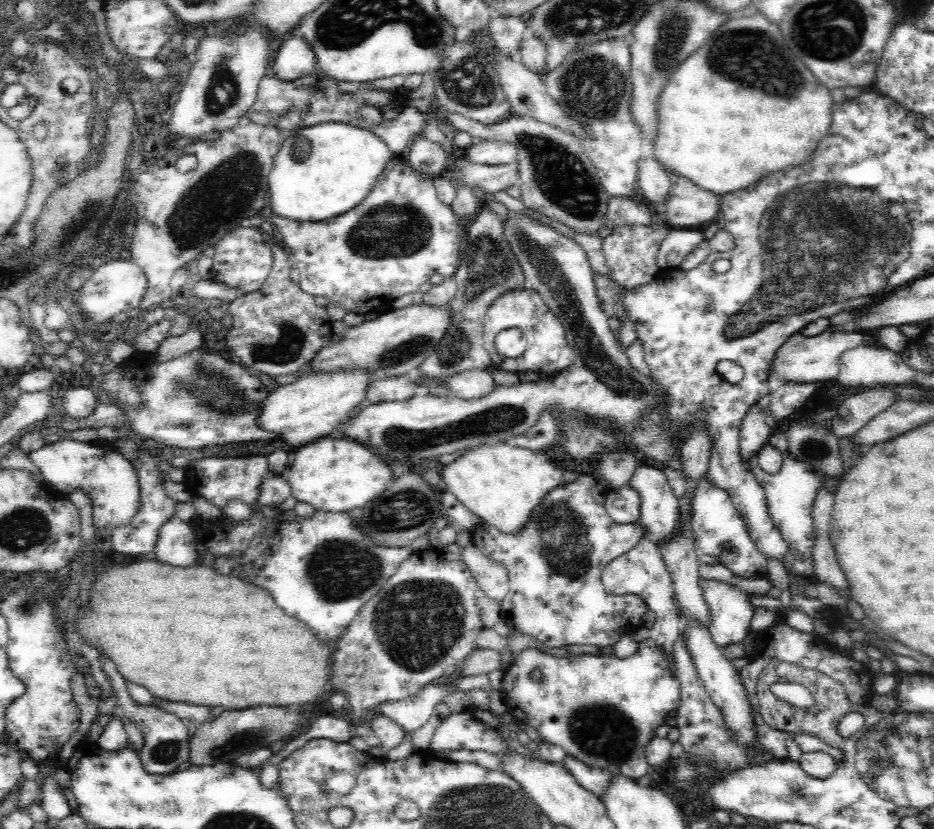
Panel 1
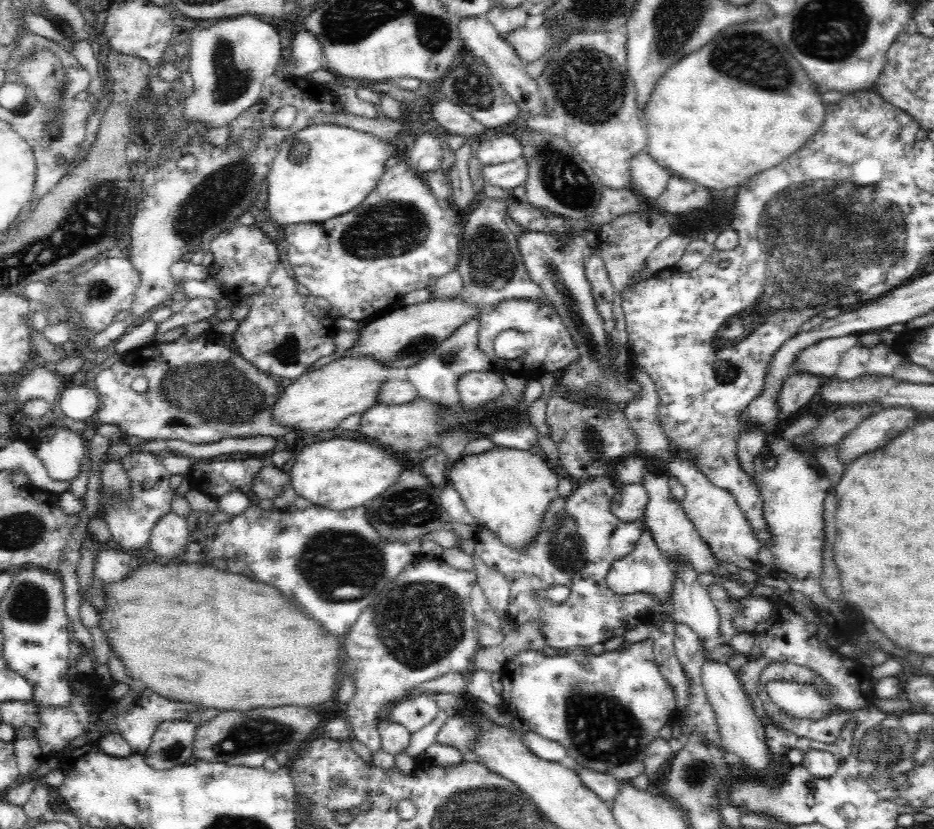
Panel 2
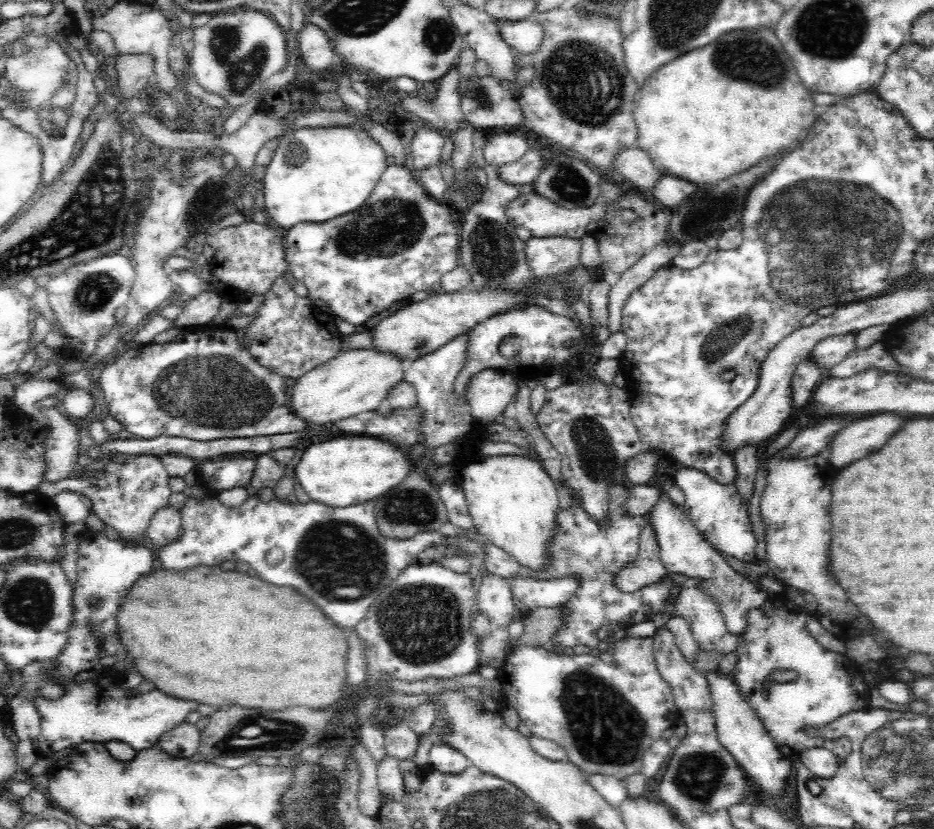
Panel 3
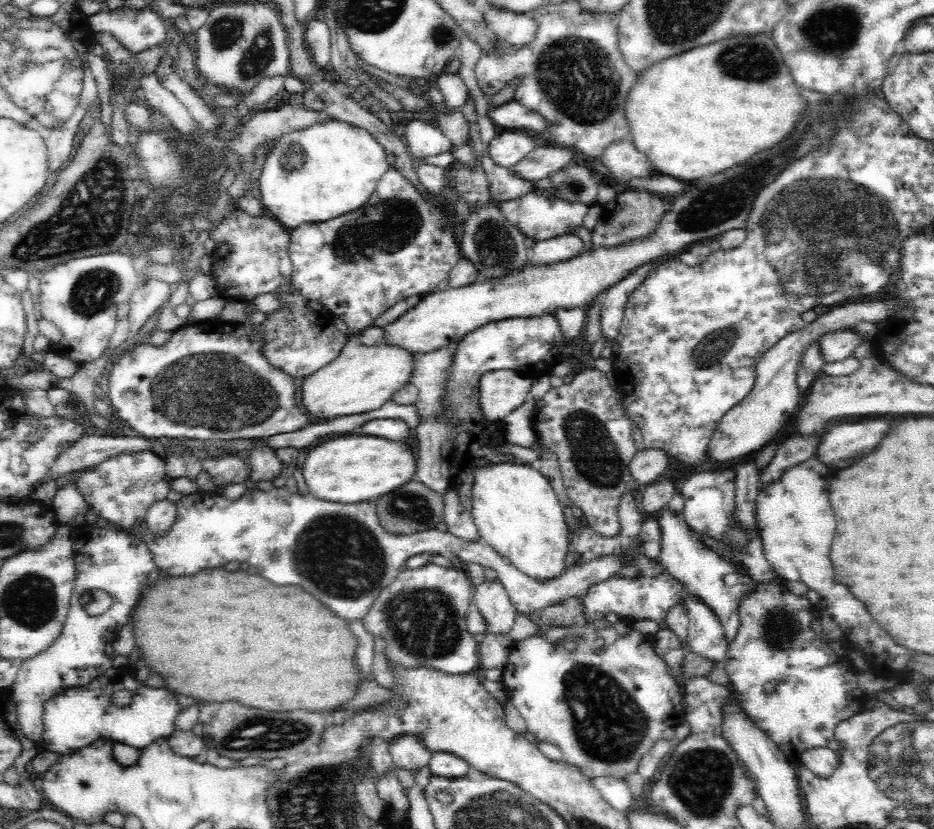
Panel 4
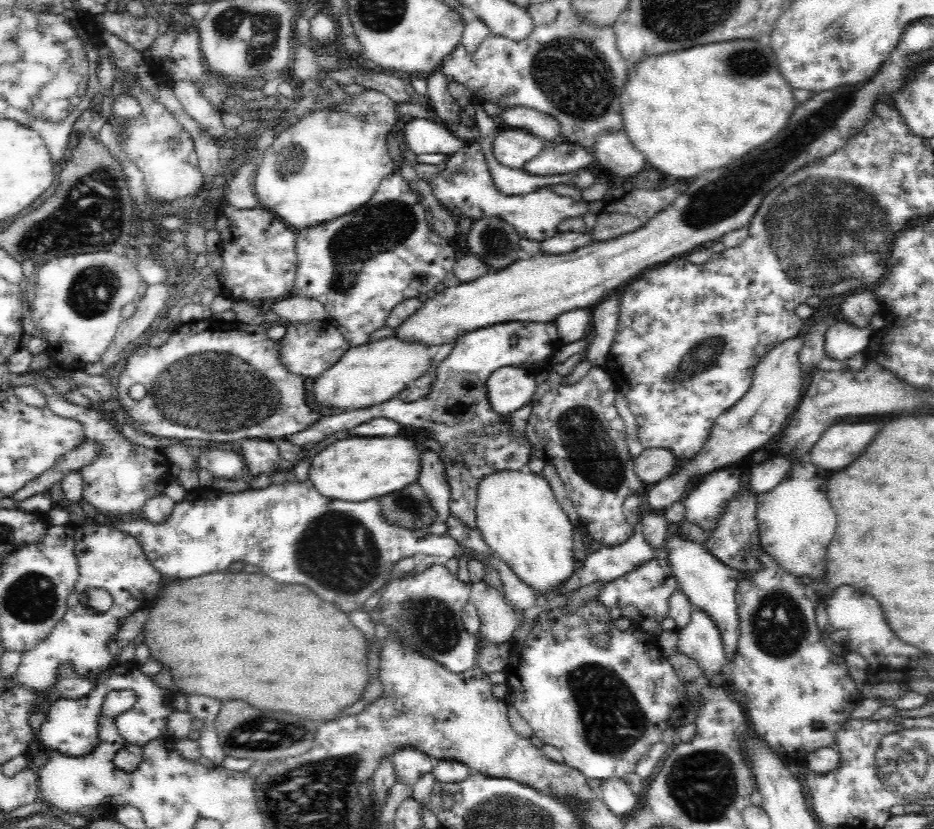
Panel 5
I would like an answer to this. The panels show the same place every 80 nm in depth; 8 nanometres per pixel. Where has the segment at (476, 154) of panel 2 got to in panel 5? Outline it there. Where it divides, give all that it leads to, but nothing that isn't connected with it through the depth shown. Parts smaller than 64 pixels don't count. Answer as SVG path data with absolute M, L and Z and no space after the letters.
M501 128L494 139L492 152L502 166L517 170L523 168L545 146L545 140L527 131Z

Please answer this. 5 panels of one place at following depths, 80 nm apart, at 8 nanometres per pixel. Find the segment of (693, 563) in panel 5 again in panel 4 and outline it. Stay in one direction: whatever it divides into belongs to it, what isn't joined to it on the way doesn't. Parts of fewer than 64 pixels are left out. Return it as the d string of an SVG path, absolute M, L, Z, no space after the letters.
M667 505L662 506L656 513L656 521L661 535L659 562L664 567L664 572L670 573L685 585L687 594L693 594L711 608L726 631L727 641L731 643L741 625L741 600L755 593L755 581L748 574L738 573L736 568L708 548L702 536L692 530L676 510Z

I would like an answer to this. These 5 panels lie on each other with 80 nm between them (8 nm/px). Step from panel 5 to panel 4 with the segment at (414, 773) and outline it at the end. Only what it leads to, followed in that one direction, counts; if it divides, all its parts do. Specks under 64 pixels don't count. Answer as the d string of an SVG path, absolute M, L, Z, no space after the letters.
M404 732L394 736L388 742L388 750L393 758L393 763L398 768L410 770L427 769L431 752L424 749L419 736L413 732Z

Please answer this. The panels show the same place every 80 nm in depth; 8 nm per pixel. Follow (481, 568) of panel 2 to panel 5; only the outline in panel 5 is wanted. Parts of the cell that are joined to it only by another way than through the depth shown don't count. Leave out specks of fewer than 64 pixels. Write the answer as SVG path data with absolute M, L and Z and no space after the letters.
M483 581L471 585L470 601L477 608L481 620L483 643L502 644L517 627L517 613L496 587Z

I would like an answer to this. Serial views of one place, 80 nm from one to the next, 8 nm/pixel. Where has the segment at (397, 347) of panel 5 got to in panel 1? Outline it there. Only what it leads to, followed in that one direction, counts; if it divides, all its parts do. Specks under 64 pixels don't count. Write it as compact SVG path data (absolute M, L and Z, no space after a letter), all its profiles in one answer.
M334 371L312 373L296 377L293 383L279 386L262 400L259 428L277 435L295 451L296 447L312 443L316 438L328 436L335 426L340 426L354 407L364 405L366 386L374 379L368 371Z

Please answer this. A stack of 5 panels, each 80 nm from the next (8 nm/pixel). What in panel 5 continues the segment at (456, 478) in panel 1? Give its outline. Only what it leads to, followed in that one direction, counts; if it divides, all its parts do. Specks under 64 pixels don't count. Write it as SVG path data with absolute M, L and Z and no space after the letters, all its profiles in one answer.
M527 469L502 470L488 474L479 483L474 512L476 513L476 526L484 543L496 556L508 563L514 574L533 588L536 594L548 594L560 588L564 580L570 578L570 574L574 572L572 523L556 501L550 484L541 474Z

